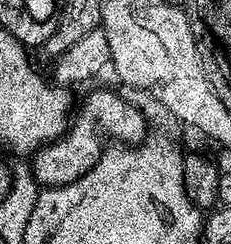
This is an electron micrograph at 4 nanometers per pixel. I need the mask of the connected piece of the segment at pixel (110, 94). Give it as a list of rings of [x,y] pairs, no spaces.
[[[94,90],[83,102],[81,99],[77,103],[76,113],[66,133],[33,155],[32,177],[42,188],[74,182],[90,167],[90,146],[101,147],[102,138],[110,138],[106,140],[113,140],[118,144],[137,144],[143,141],[147,134],[146,118],[132,103],[125,102],[114,90]]]

